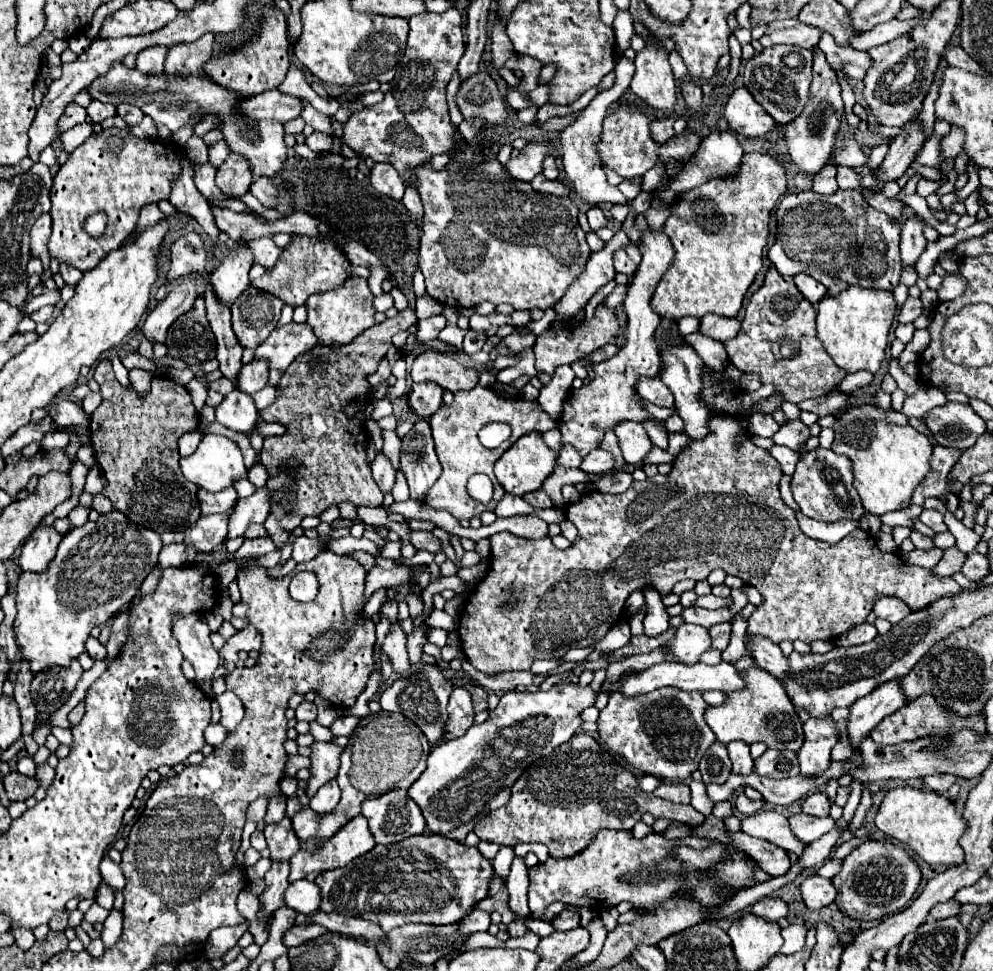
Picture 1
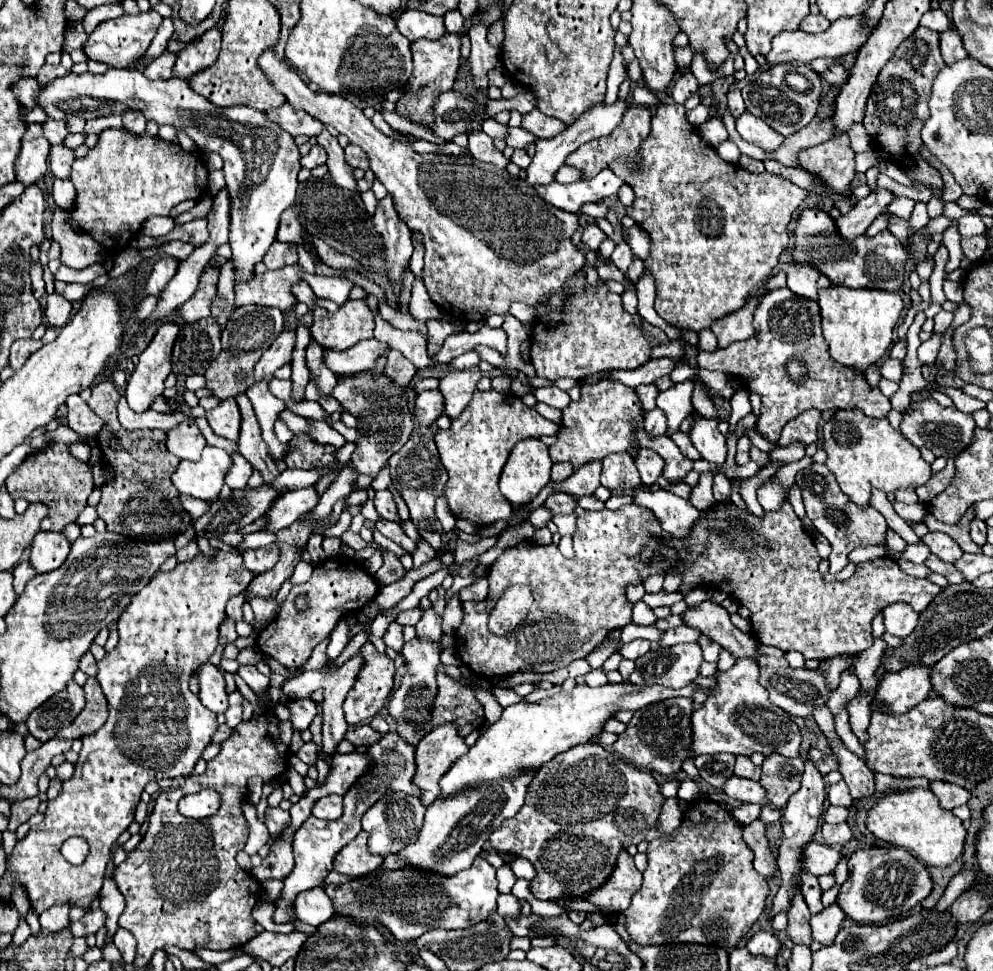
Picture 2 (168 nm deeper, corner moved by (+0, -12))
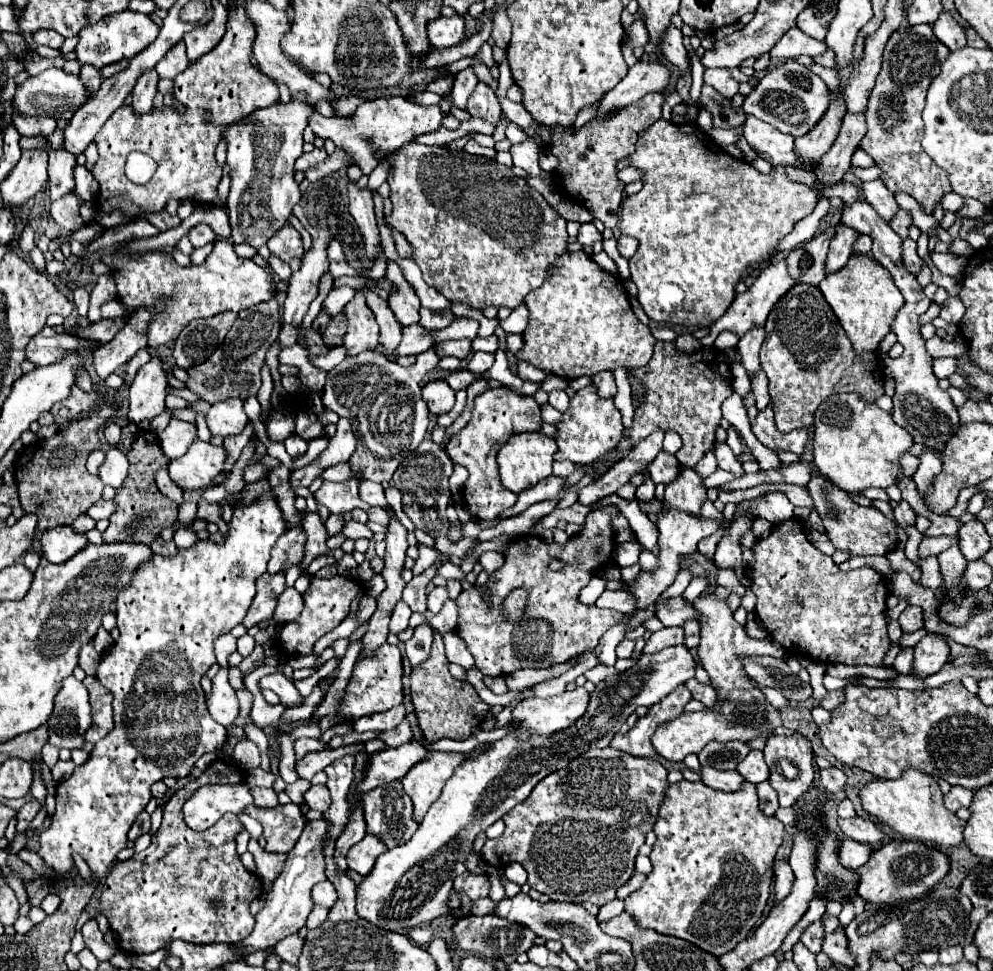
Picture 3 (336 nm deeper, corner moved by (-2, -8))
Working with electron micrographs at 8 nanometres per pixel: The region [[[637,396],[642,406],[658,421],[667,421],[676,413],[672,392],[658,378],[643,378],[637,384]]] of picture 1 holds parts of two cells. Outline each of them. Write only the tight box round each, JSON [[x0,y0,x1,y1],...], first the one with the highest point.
[[637,377,675,408],[640,398,676,422]]

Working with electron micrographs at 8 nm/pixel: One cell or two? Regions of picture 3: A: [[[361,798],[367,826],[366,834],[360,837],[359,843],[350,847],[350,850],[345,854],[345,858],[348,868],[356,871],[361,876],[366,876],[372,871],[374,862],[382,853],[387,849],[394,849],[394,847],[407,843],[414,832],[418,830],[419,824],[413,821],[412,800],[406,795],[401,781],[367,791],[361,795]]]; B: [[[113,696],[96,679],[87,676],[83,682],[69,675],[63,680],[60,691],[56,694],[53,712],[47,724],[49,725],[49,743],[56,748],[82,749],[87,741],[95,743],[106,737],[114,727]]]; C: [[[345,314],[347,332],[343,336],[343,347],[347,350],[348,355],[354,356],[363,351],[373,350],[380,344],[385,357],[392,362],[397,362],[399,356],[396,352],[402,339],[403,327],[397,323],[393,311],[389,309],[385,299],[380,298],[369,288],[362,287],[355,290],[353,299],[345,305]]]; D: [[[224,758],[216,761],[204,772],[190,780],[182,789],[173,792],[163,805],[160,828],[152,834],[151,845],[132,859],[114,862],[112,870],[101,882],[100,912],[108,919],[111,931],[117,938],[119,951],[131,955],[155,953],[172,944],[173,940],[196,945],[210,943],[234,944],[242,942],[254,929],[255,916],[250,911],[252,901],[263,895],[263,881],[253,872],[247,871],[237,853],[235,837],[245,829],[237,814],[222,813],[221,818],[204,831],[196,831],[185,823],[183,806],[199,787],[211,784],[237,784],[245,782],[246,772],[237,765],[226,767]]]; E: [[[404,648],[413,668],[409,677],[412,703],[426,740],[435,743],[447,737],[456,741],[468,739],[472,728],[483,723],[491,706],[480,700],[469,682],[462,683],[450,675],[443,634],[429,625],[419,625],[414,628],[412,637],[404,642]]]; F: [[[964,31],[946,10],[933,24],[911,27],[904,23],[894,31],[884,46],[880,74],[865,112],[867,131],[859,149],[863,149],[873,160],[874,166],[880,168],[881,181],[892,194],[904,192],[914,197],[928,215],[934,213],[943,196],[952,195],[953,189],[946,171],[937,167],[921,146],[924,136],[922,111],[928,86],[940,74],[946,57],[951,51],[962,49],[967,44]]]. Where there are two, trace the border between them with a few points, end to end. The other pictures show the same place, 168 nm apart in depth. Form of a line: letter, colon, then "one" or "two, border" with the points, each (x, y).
A: two, border (366, 834), (374, 834), (388, 848)
B: two, border (83, 682), (88, 693), (91, 718), (90, 726), (84, 733), (86, 741)
C: two, border (361, 289), (361, 293), (365, 297), (365, 303), (373, 313), (377, 323), (379, 343)
D: one
E: two, border (433, 630), (432, 644), (428, 657), (413, 669)
F: two, border (931, 24), (933, 34), (950, 51)

